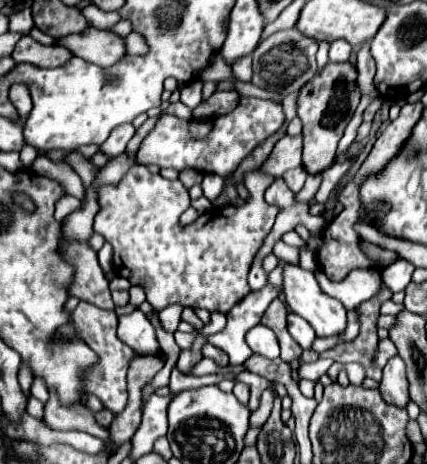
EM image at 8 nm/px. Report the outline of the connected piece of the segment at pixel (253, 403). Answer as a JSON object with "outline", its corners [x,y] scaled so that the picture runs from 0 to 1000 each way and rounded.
{"outline":[[[560,800],[560,804],[550,804],[550,821],[583,830],[583,843],[588,843],[583,881],[602,881],[607,856],[611,856],[611,847],[625,838],[630,821],[625,821],[621,813],[611,813],[611,808],[602,808],[602,804],[588,804],[588,800]]]}

